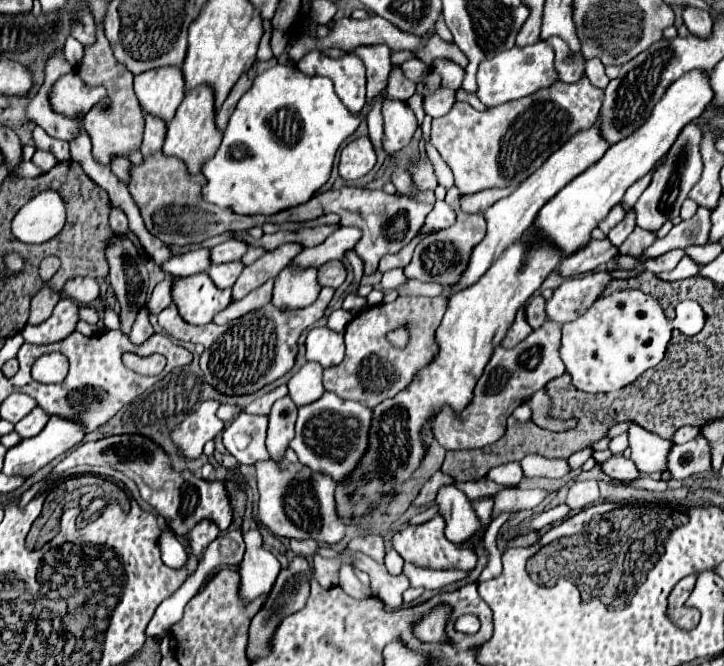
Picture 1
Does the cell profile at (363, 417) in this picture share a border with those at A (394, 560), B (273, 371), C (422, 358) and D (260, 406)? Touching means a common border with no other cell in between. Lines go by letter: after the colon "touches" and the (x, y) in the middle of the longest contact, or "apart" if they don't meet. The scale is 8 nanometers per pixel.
A: apart
B: apart
C: touches (348, 399)
D: apart

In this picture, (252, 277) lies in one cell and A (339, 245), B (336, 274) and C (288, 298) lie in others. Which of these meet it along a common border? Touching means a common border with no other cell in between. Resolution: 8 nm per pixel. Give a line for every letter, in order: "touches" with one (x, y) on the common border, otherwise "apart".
A: touches (295, 256)
B: apart
C: touches (281, 270)

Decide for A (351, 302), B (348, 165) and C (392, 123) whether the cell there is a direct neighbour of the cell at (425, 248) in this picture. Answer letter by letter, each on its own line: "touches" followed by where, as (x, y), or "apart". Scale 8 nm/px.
A: apart
B: apart
C: apart

